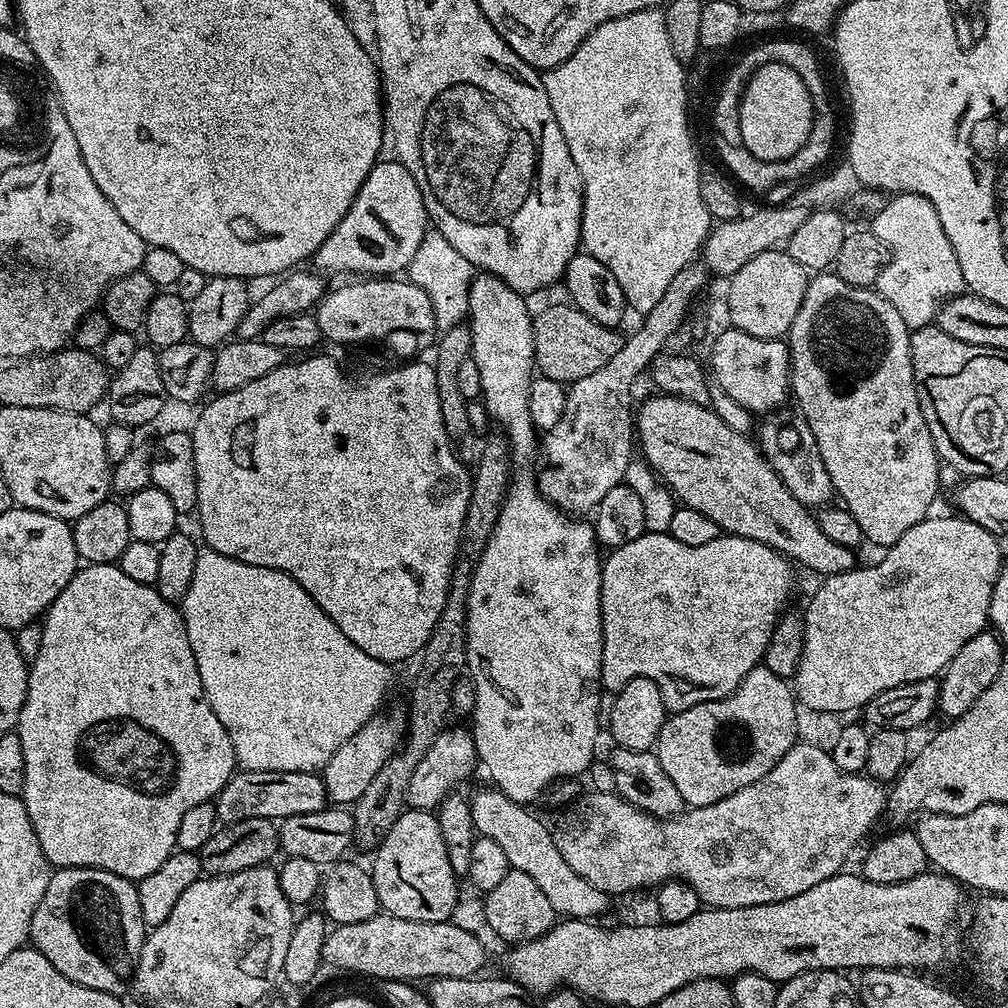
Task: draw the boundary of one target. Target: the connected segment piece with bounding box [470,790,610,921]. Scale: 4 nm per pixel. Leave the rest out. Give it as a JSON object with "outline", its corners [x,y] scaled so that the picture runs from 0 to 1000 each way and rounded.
{"outline":[[[495,784],[476,786],[467,791],[468,811],[475,828],[494,835],[508,861],[518,863],[518,867],[526,867],[530,876],[537,881],[538,887],[546,894],[546,899],[560,911],[568,913],[590,914],[603,901],[604,886],[593,883],[593,879],[585,879],[577,867],[569,867],[565,859],[562,859],[562,851],[552,838],[552,831],[547,820],[544,821],[521,799],[502,792]]]}

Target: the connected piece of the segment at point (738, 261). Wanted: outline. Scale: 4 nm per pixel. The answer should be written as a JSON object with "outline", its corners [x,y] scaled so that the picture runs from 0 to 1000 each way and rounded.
{"outline":[[[781,201],[774,205],[755,204],[751,210],[736,212],[730,218],[715,218],[703,230],[702,235],[698,238],[696,255],[698,262],[710,274],[721,276],[727,274],[744,256],[748,256],[757,250],[764,250],[781,243],[783,236],[800,220],[803,207],[789,202]]]}

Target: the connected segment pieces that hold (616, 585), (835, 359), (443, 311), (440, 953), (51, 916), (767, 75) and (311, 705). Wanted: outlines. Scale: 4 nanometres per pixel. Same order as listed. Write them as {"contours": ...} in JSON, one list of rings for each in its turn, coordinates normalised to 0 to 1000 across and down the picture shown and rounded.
{"contours":[[[[640,527],[638,532],[629,534],[629,538],[621,538],[621,542],[606,545],[602,549],[595,564],[595,608],[597,609],[597,629],[599,644],[597,645],[597,661],[595,662],[595,677],[600,688],[616,687],[629,673],[645,673],[653,681],[657,688],[657,696],[664,707],[670,708],[685,700],[692,700],[696,696],[714,694],[723,690],[744,665],[748,665],[757,656],[758,646],[766,632],[766,626],[772,612],[779,606],[778,598],[786,587],[787,557],[775,548],[769,548],[756,538],[748,538],[739,532],[723,532],[715,530],[708,538],[700,538],[700,542],[681,542],[673,538],[673,534],[662,528]]],[[[818,268],[807,273],[800,284],[800,296],[796,296],[796,304],[792,304],[792,315],[784,323],[780,334],[782,350],[786,356],[786,384],[785,392],[788,401],[794,404],[793,412],[804,423],[804,431],[808,431],[808,438],[812,438],[812,450],[815,450],[815,458],[819,458],[819,470],[825,479],[826,489],[833,492],[832,499],[840,504],[843,510],[847,510],[847,518],[855,526],[858,537],[863,541],[874,540],[880,542],[891,538],[903,522],[911,522],[926,507],[925,499],[929,496],[929,487],[934,487],[933,466],[935,457],[929,451],[929,443],[923,435],[923,427],[919,423],[919,415],[915,415],[915,407],[909,390],[907,379],[907,367],[903,355],[903,322],[895,319],[891,308],[875,296],[875,292],[868,285],[856,286],[855,284],[843,284],[843,280],[837,280],[831,276],[828,269]]],[[[427,226],[420,234],[414,251],[403,267],[403,272],[410,282],[419,284],[419,288],[426,293],[434,326],[449,325],[463,316],[465,286],[472,268],[446,240],[443,240],[442,236],[438,235],[437,229]]],[[[374,907],[363,915],[330,920],[321,932],[321,951],[333,960],[377,972],[424,974],[435,970],[468,970],[480,956],[480,937],[453,915],[411,915]]],[[[96,861],[55,862],[50,871],[50,879],[46,879],[42,895],[38,895],[38,903],[34,903],[28,927],[31,939],[50,950],[50,954],[54,954],[56,961],[65,966],[65,970],[86,980],[122,989],[135,967],[135,955],[141,946],[145,928],[141,899],[137,899],[135,877],[117,867],[109,867]]],[[[764,62],[745,77],[734,94],[734,132],[740,149],[760,161],[784,157],[800,144],[807,119],[804,90],[789,69]]],[[[202,542],[197,545],[195,557],[192,561],[192,571],[188,576],[188,583],[181,596],[183,620],[185,629],[188,633],[188,645],[192,645],[192,657],[196,657],[196,669],[200,673],[200,685],[208,696],[208,704],[216,708],[216,716],[224,720],[224,728],[228,728],[228,736],[232,740],[234,757],[243,766],[308,766],[313,767],[320,763],[327,756],[331,744],[343,736],[363,716],[378,705],[377,697],[385,687],[385,678],[389,675],[390,660],[379,657],[375,653],[367,653],[363,645],[355,645],[331,617],[327,617],[327,609],[288,573],[288,569],[268,565],[264,562],[248,562],[244,558],[236,558],[232,554],[224,554],[216,550],[211,544]]]]}

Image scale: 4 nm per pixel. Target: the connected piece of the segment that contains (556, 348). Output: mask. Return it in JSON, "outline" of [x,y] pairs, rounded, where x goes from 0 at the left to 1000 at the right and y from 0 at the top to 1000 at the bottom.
{"outline":[[[559,300],[546,304],[529,314],[528,330],[530,331],[531,357],[533,368],[544,375],[559,381],[581,375],[589,367],[597,367],[609,351],[613,351],[617,340],[614,328],[589,319],[570,303]]]}

